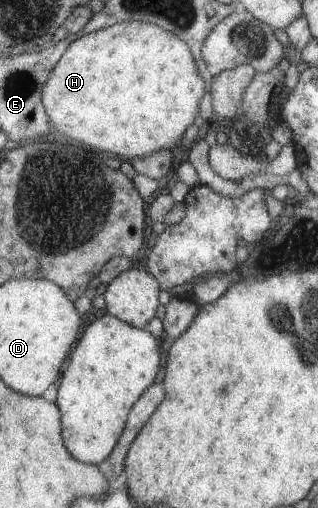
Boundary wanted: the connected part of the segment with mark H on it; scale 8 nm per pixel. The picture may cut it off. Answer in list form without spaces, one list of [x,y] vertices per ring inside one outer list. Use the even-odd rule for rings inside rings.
[[[147,21],[120,22],[106,29],[81,35],[72,42],[53,69],[44,88],[44,105],[53,130],[79,140],[81,144],[111,150],[122,160],[132,161],[145,155],[177,146],[185,130],[195,124],[207,82],[188,42],[156,24]]]

